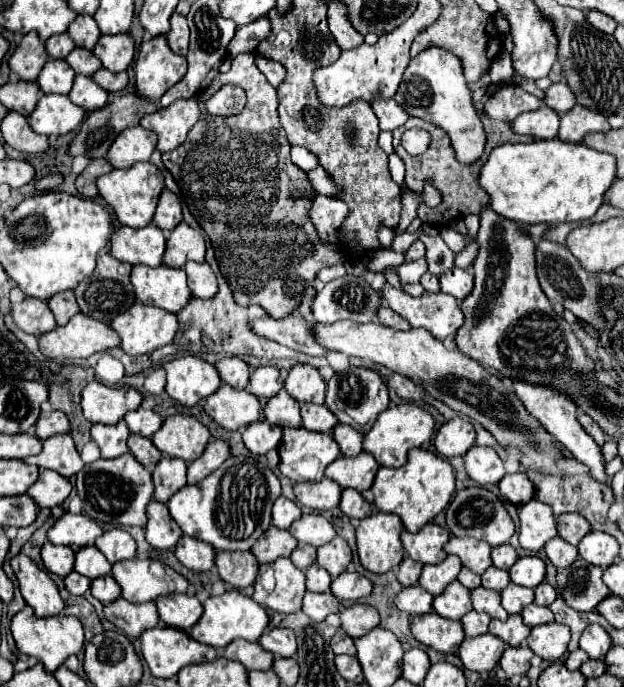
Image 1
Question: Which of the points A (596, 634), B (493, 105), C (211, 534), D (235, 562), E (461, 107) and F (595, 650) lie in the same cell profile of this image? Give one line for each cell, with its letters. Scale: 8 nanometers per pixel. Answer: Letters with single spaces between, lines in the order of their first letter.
A F
B
C
D
E

